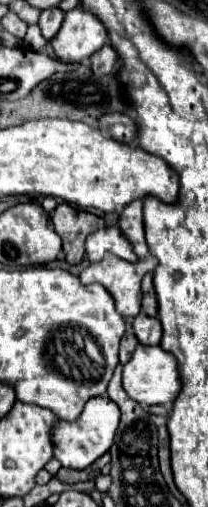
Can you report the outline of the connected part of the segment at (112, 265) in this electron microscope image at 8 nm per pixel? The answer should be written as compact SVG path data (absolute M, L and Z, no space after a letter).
M108 258L96 264L90 264L80 274L80 282L92 284L100 282L106 286L106 290L116 300L116 310L124 318L132 318L140 314L140 302L142 302L142 290L140 282L146 272L152 272L156 268L156 258L142 258L138 262L126 262L120 258Z

